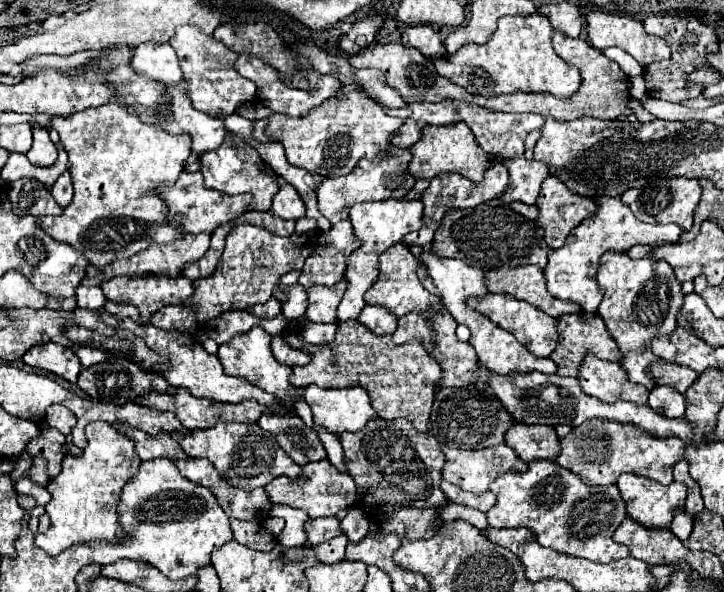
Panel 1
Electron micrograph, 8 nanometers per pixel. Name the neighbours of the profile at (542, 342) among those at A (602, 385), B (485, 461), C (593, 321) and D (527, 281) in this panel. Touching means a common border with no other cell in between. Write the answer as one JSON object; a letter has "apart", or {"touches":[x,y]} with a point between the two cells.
{"A":"apart","B":"apart","C":{"touches":[557,338]},"D":{"touches":[524,300]}}

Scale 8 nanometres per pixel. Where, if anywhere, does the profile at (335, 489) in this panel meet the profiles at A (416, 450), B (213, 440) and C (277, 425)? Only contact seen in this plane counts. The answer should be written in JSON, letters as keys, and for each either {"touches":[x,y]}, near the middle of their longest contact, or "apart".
{"A":{"touches":[355,486]},"B":{"touches":[285,476]},"C":{"touches":[313,461]}}

